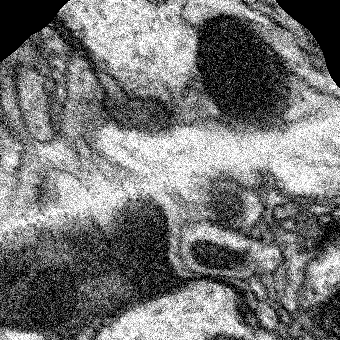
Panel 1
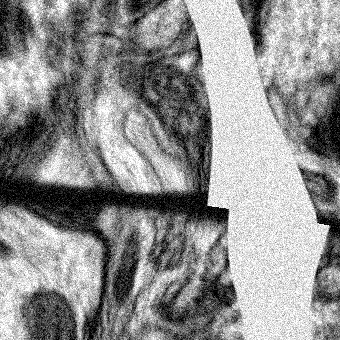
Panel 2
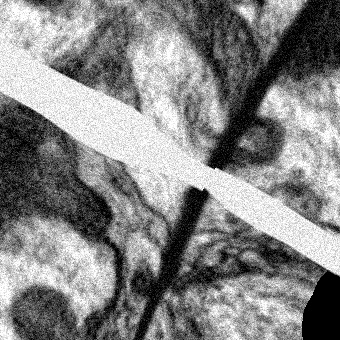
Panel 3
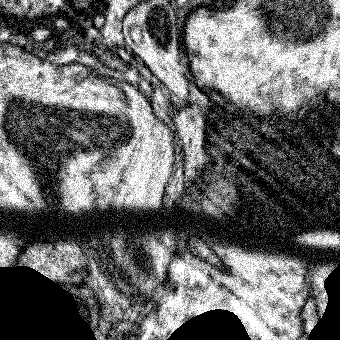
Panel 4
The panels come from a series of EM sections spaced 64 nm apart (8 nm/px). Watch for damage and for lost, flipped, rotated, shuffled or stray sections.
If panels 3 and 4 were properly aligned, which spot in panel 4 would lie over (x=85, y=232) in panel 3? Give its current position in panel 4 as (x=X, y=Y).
(x=226, y=108)

